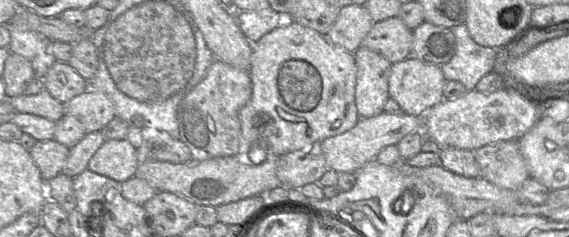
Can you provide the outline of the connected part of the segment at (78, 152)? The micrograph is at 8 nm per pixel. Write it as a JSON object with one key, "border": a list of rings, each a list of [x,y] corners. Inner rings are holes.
{"border":[[[100,131],[87,133],[82,140],[70,148],[66,164],[61,173],[71,178],[82,173],[87,169],[89,160],[105,140]]]}

